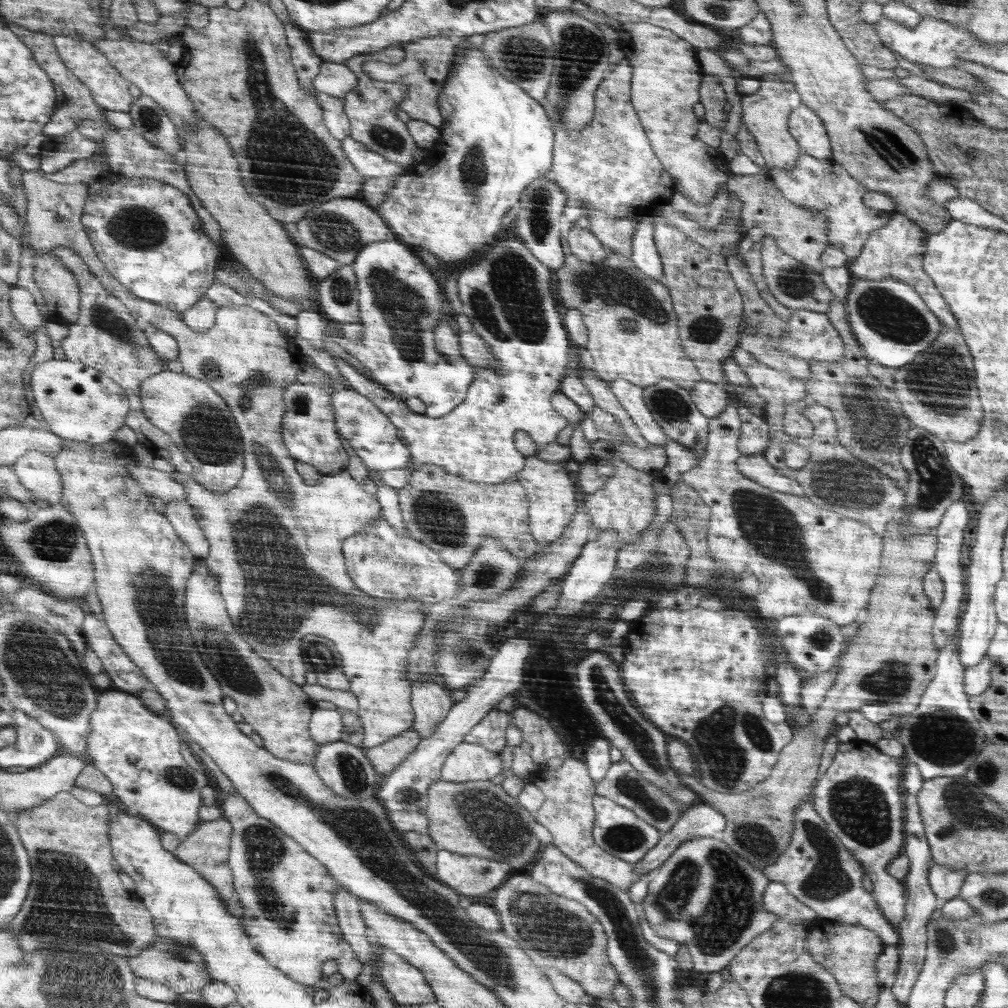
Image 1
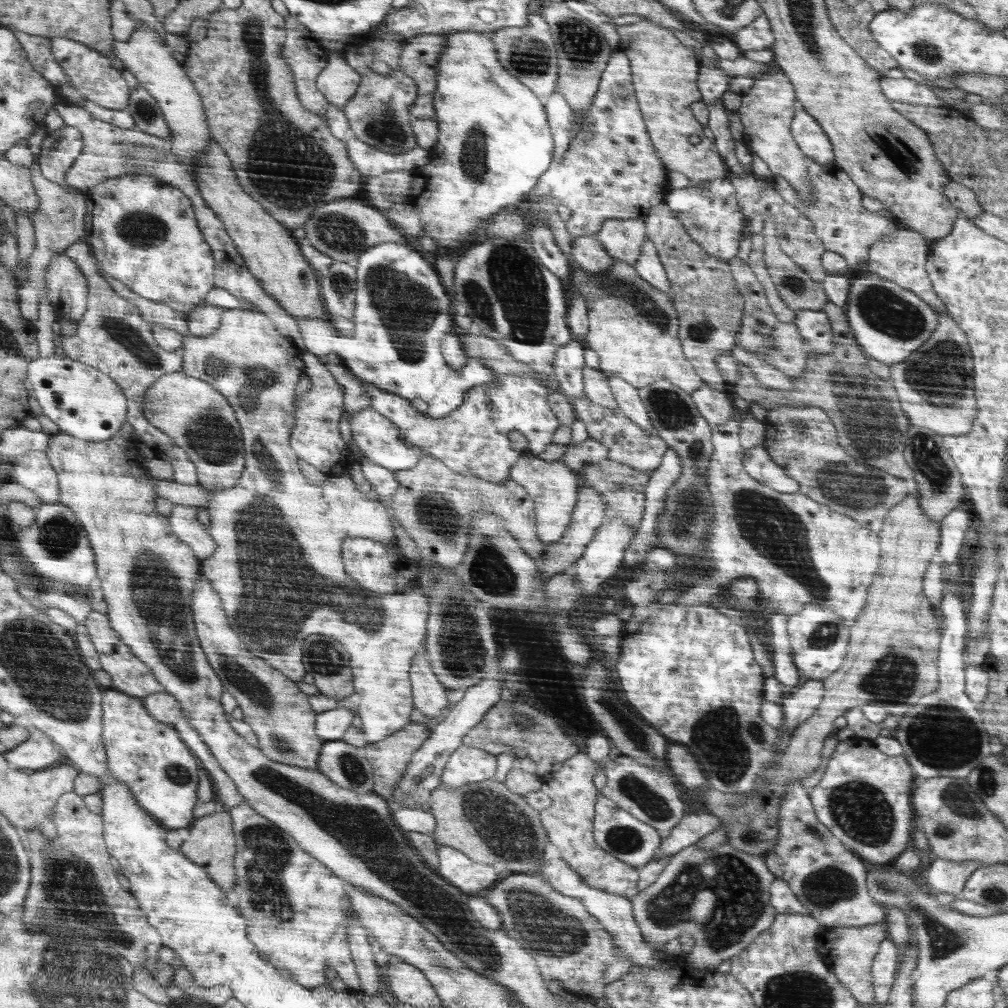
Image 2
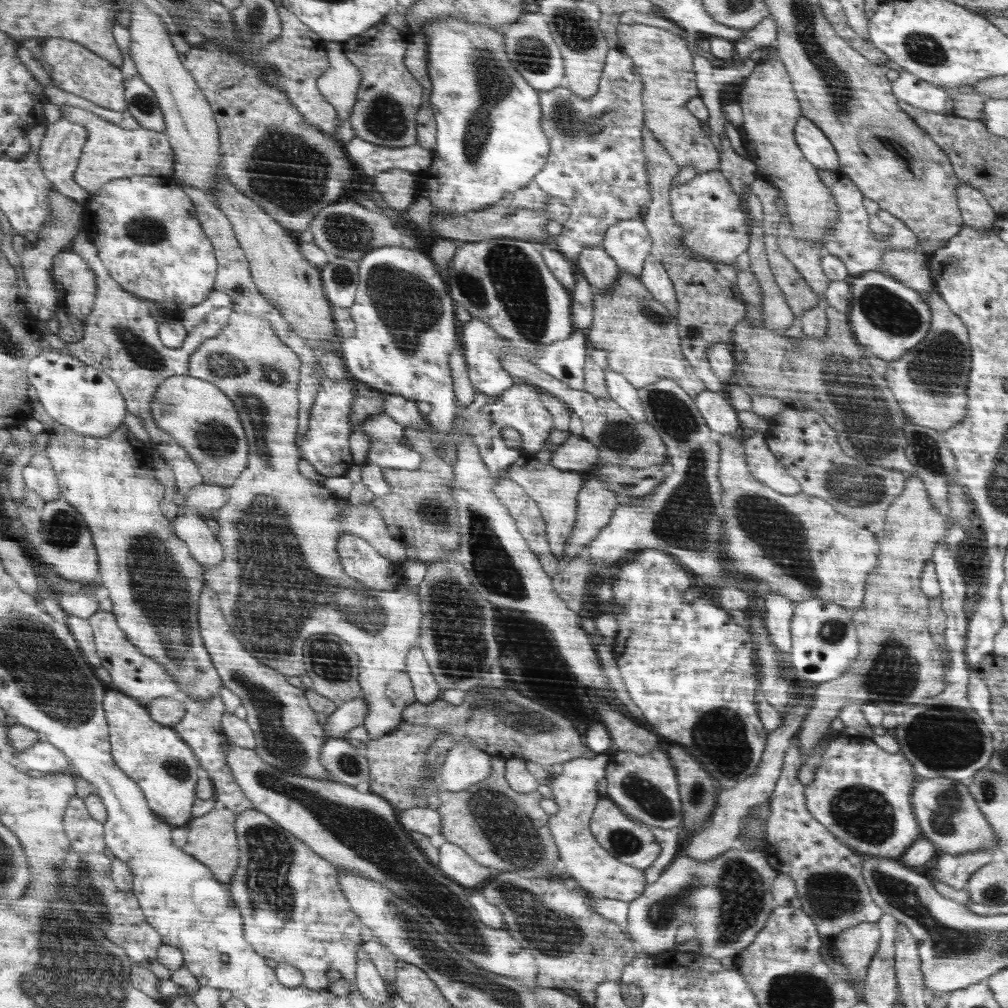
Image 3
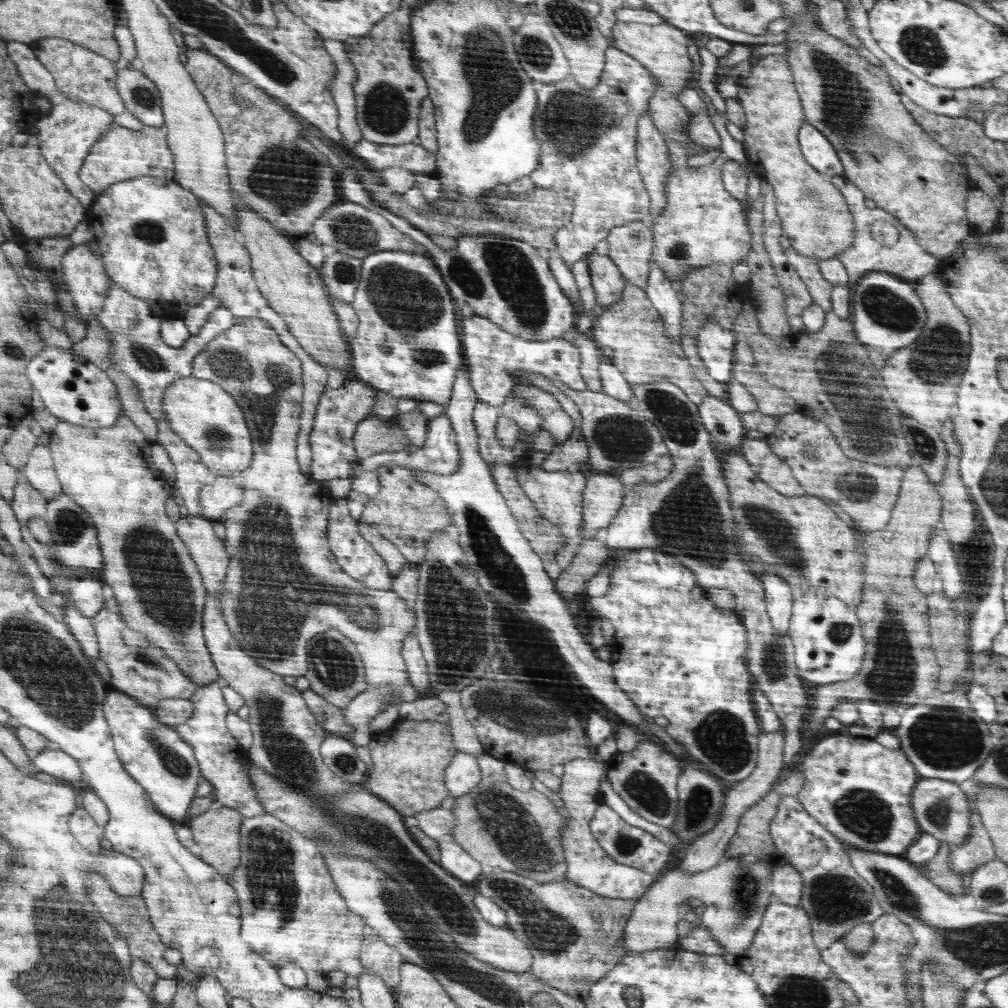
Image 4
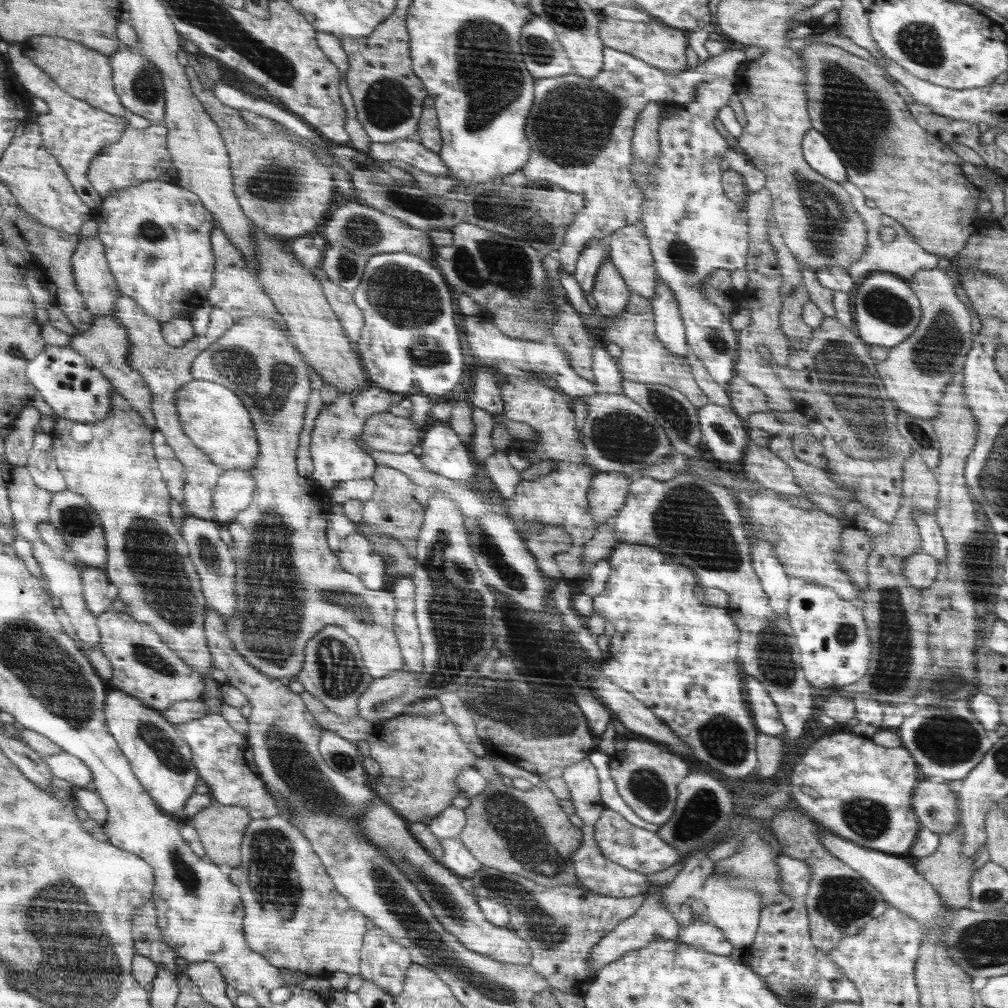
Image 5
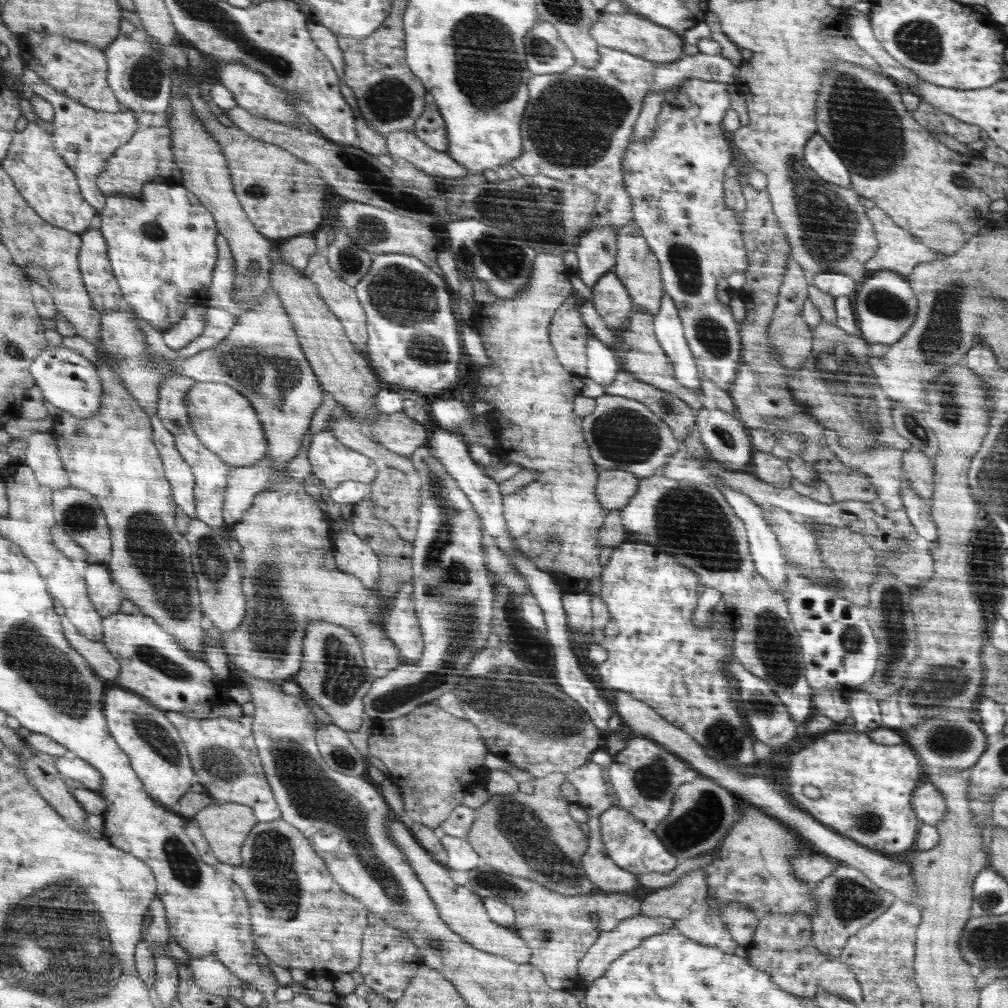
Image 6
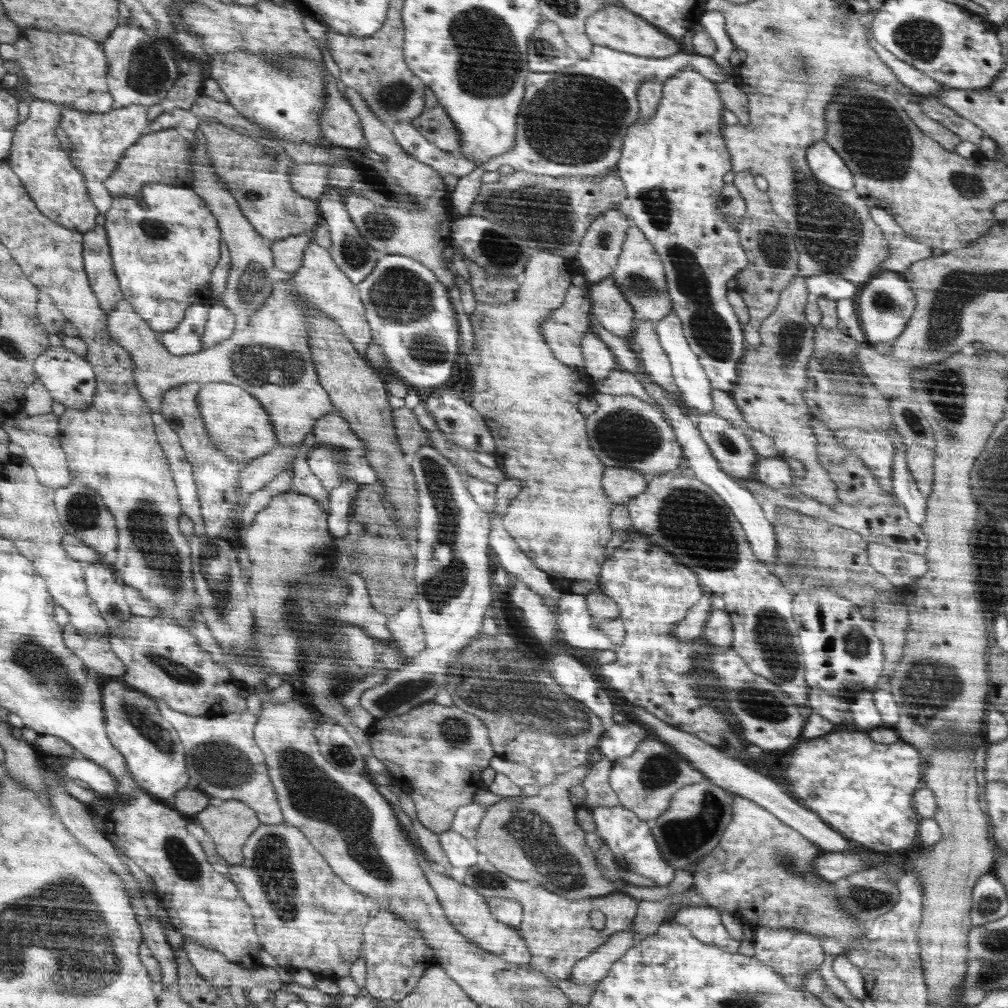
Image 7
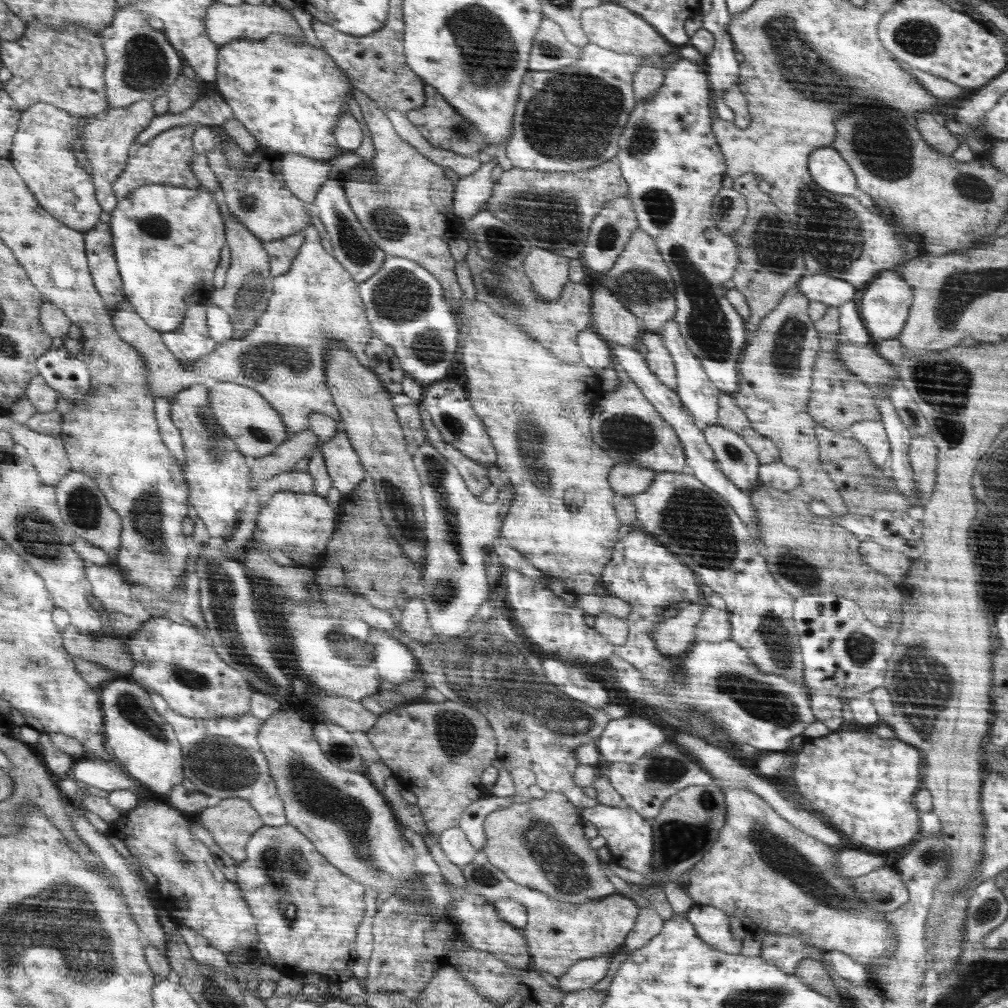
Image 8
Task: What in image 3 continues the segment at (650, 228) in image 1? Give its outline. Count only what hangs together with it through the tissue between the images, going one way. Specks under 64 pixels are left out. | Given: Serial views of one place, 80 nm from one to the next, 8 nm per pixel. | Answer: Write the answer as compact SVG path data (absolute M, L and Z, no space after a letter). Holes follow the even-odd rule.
M651 256L642 268L640 278L642 284L645 284L660 304L669 309L671 316L676 317L679 310L676 290L665 266Z

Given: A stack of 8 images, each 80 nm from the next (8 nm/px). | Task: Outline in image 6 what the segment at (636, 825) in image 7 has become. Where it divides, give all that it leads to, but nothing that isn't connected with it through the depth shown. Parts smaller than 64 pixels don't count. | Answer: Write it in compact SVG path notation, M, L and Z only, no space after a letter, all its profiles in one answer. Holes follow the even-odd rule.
M609 808L599 816L600 832L608 856L622 868L638 875L650 872L670 872L677 865L677 858L666 850L660 839L653 833L652 826L636 820L627 810Z

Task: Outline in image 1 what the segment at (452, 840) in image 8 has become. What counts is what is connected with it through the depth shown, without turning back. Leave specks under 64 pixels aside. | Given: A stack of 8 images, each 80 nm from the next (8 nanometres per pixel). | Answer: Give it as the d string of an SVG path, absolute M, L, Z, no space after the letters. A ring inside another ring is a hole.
M439 848L436 880L462 892L464 896L484 896L501 887L508 876L508 866L481 856L466 856Z

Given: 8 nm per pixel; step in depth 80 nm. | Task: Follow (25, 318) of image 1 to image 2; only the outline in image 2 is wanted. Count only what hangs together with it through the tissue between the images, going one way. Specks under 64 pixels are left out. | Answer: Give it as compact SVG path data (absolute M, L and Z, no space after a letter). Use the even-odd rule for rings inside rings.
M44 128L36 130L30 137L28 144L34 156L32 163L34 186L36 186L38 196L41 198L40 208L33 214L32 220L35 224L37 232L38 244L36 251L30 258L29 280L24 282L18 288L18 296L20 296L20 310L24 316L33 323L40 318L40 308L42 306L43 296L50 298L49 280L47 272L52 259L57 255L63 255L68 248L78 241L86 241L86 197L88 192L84 192L72 186L64 187L58 183L54 183L44 176L41 167L40 157L43 148L43 142L49 135ZM103 269L101 275L119 295L130 299L147 321L182 333L185 352L183 371L188 376L209 381L237 412L244 433L245 470L236 486L209 491L211 498L206 510L212 523L207 527L217 543L217 550L202 562L201 570L220 594L229 625L245 641L250 651L295 682L302 681L306 675L301 662L304 640L310 635L334 638L349 654L355 701L359 706L358 716L365 742L374 744L388 739L411 723L410 713L415 706L409 672L412 661L422 651L426 640L430 615L429 606L426 606L428 601L418 587L394 595L378 595L362 588L344 571L344 560L340 556L344 538L371 538L383 544L397 544L397 541L385 505L375 493L362 492L354 476L348 473L329 475L328 482L310 484L306 472L300 474L296 462L299 458L296 458L297 453L293 451L289 439L296 423L294 394L304 372L302 352L277 331L275 324L265 314L250 309L226 308L221 326L216 331L208 336L191 336L185 313L141 297Z

